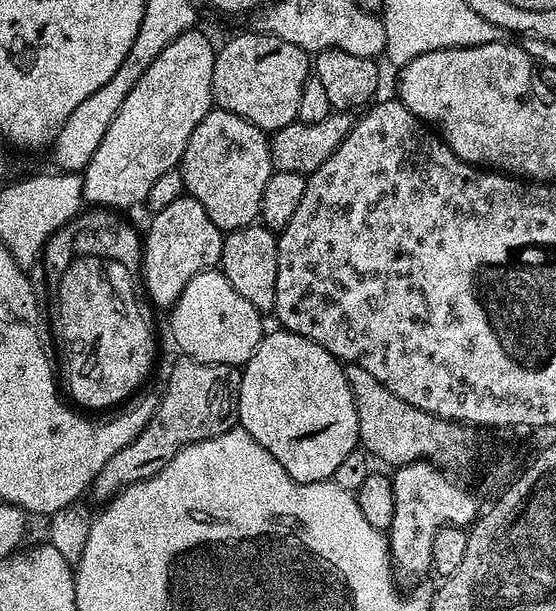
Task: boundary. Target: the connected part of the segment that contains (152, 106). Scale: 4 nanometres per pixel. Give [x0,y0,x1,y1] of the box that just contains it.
[83,30,215,210]

